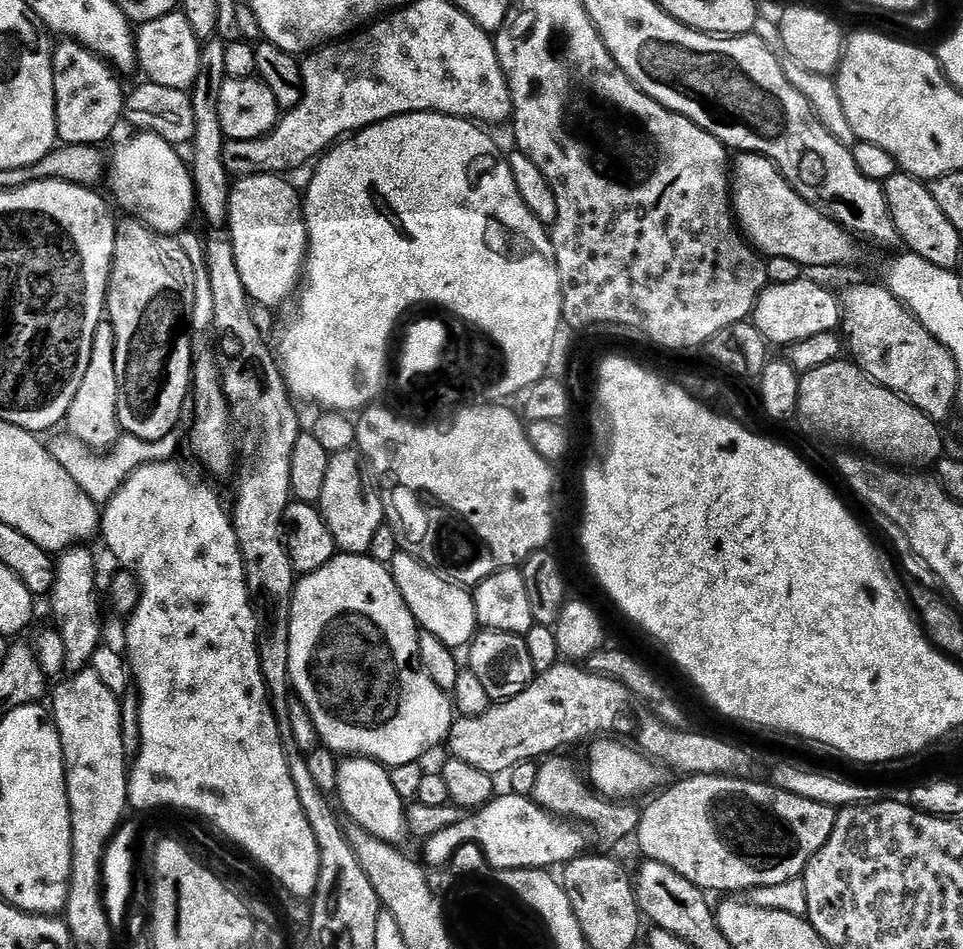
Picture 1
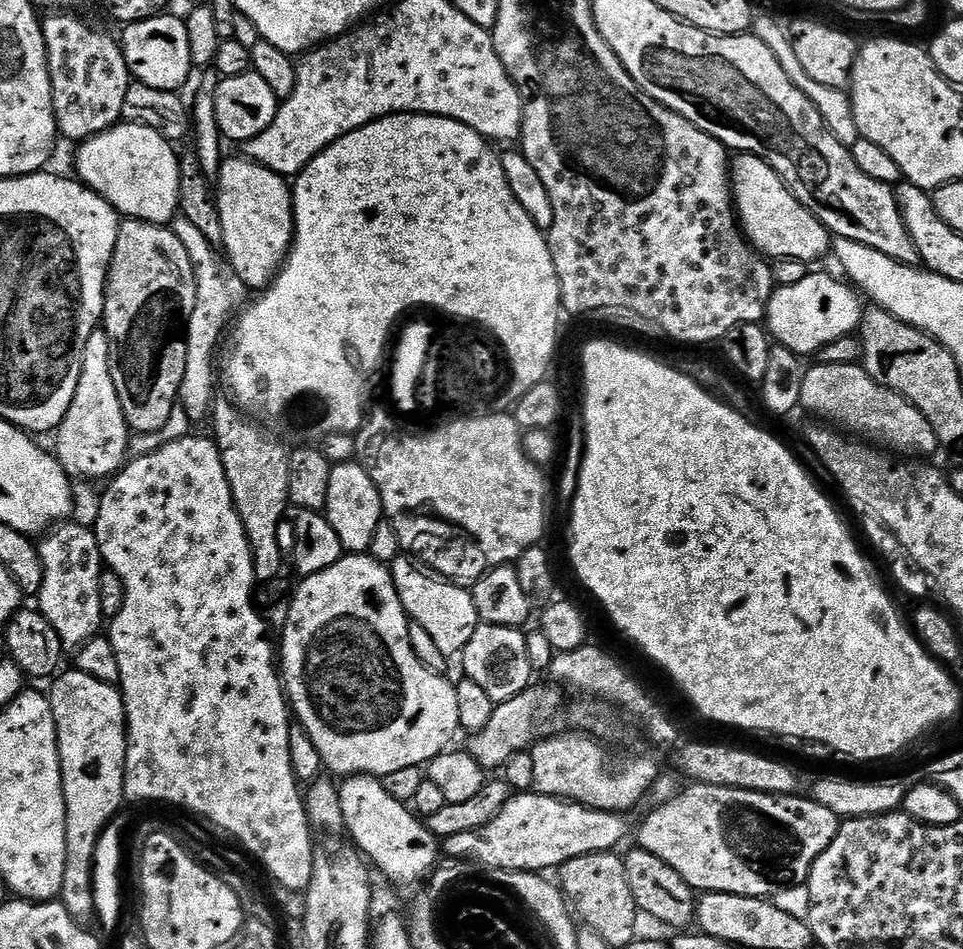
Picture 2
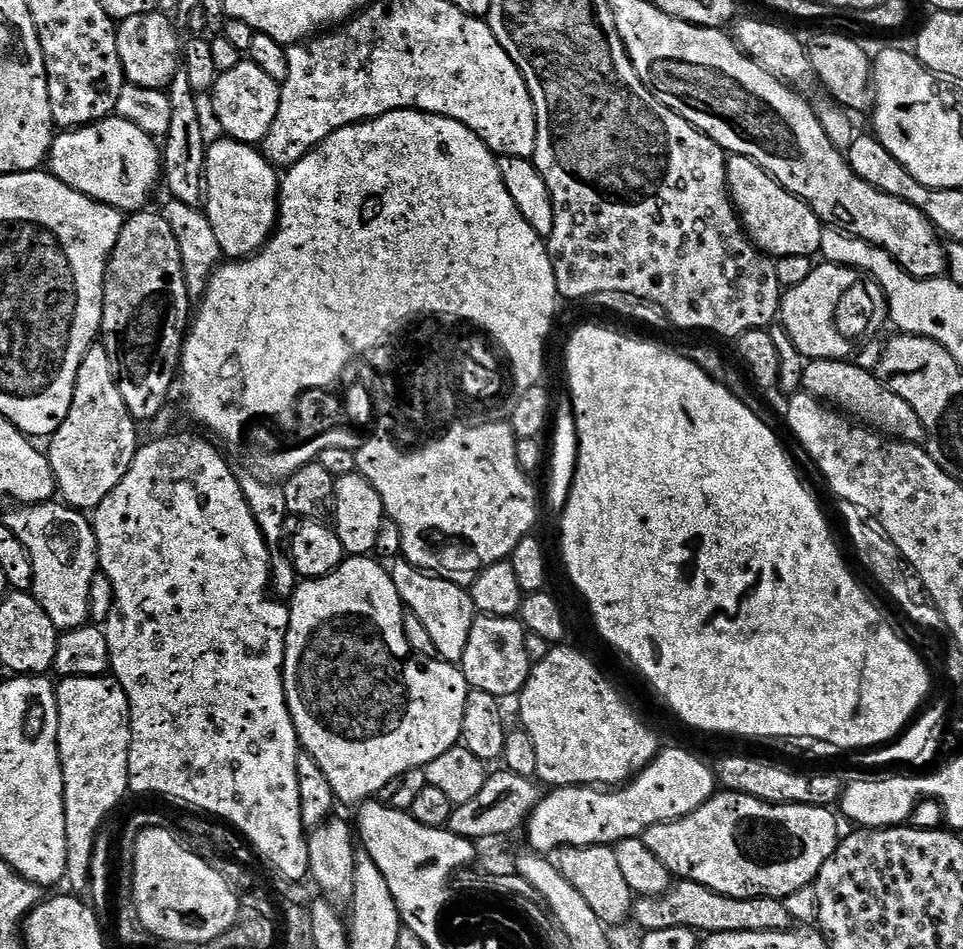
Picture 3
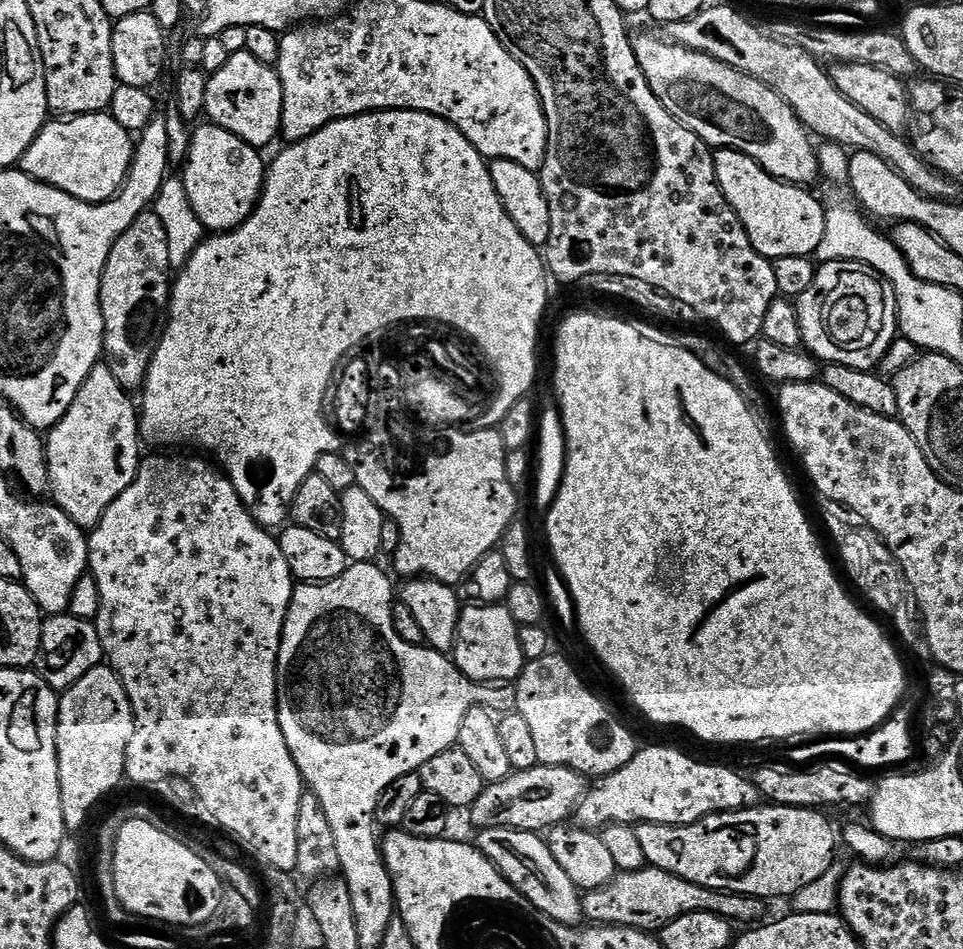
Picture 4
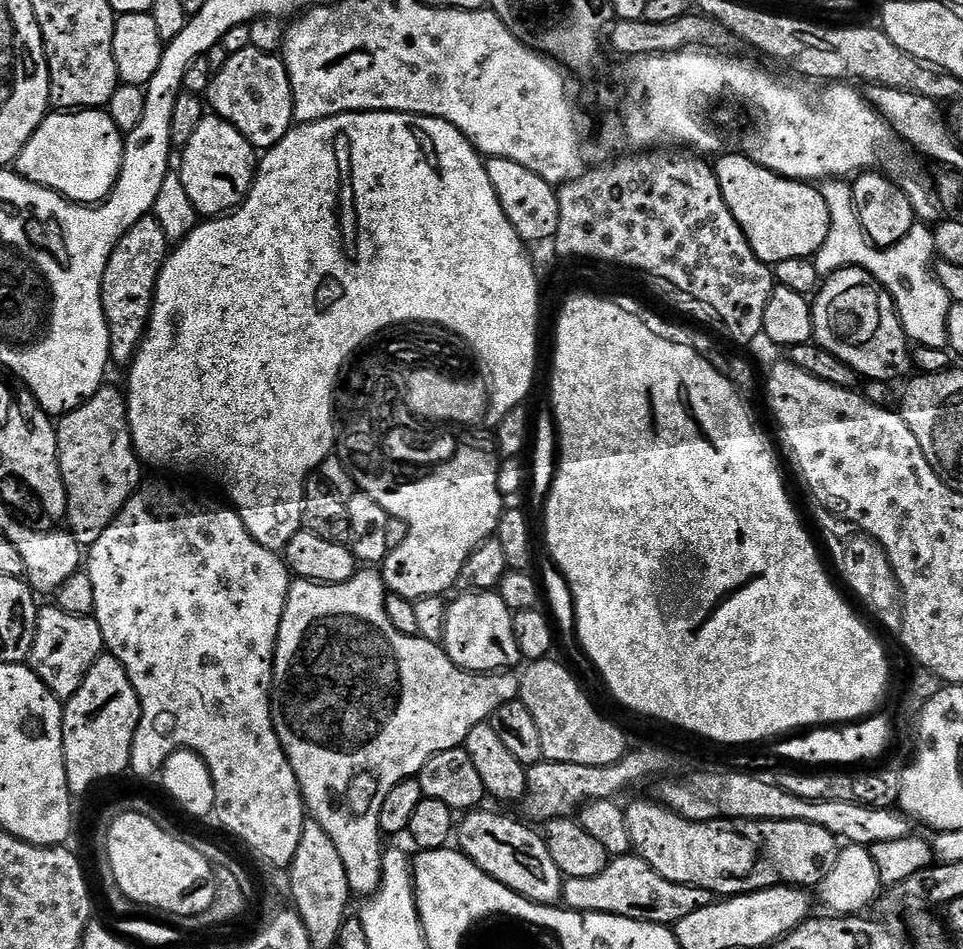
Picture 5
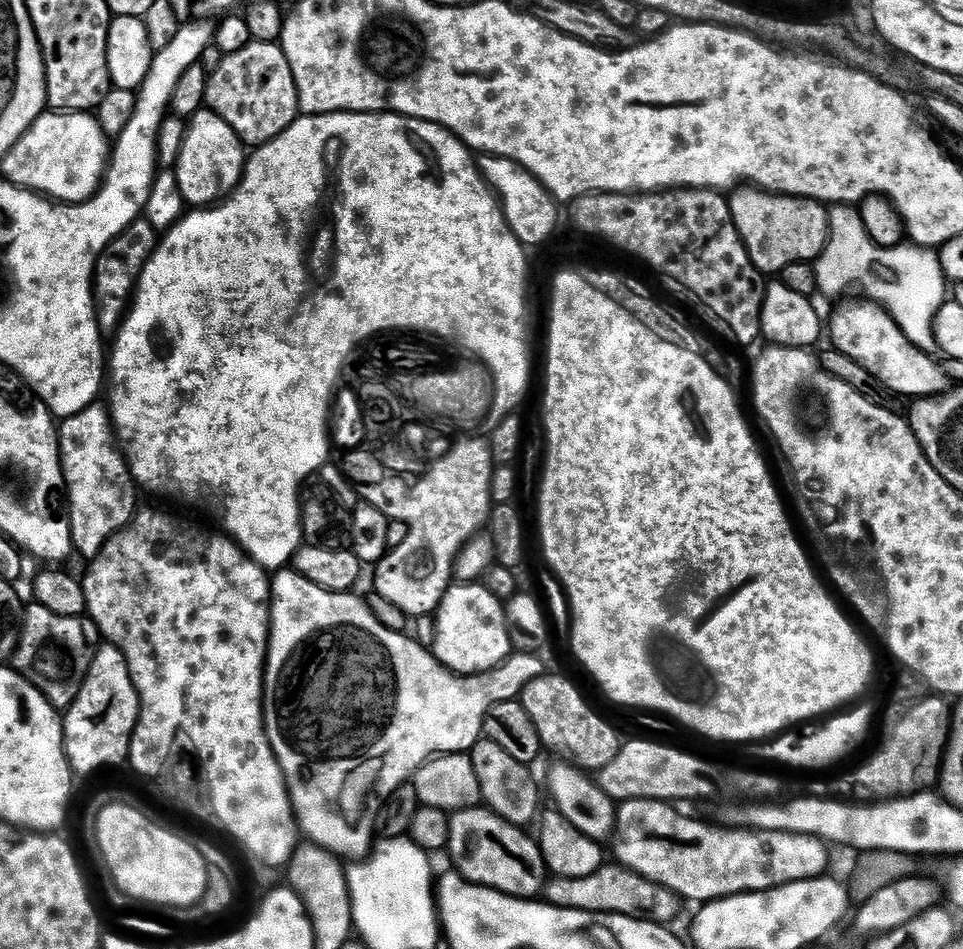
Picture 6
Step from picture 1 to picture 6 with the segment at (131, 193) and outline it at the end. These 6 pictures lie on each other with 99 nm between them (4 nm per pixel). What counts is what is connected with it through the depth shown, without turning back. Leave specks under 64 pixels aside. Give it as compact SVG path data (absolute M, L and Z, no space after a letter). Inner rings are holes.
M49 111L39 116L30 126L30 130L19 140L7 154L2 157L4 164L3 179L26 188L30 192L43 194L56 202L78 204L96 195L110 163L109 137L104 135L95 115L86 112Z

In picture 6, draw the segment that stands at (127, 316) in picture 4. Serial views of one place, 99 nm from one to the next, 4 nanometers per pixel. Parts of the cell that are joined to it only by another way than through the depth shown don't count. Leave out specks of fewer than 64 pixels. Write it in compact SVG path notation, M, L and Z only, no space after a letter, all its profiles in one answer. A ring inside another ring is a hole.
M141 218L135 220L126 230L122 230L118 238L111 240L98 258L94 277L94 299L101 337L112 338L119 332L136 295L136 285L140 283L140 276L148 265L148 260L156 252L157 243L156 227L147 218Z

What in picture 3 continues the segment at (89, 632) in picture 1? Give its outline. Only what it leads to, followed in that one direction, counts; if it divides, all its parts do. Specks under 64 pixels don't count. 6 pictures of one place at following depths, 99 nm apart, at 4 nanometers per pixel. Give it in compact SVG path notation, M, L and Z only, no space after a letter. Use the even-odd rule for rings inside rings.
M63 502L25 504L13 509L2 516L2 522L14 530L14 538L18 538L30 554L34 566L32 595L61 633L85 627L90 620L90 584L100 567L91 519Z

